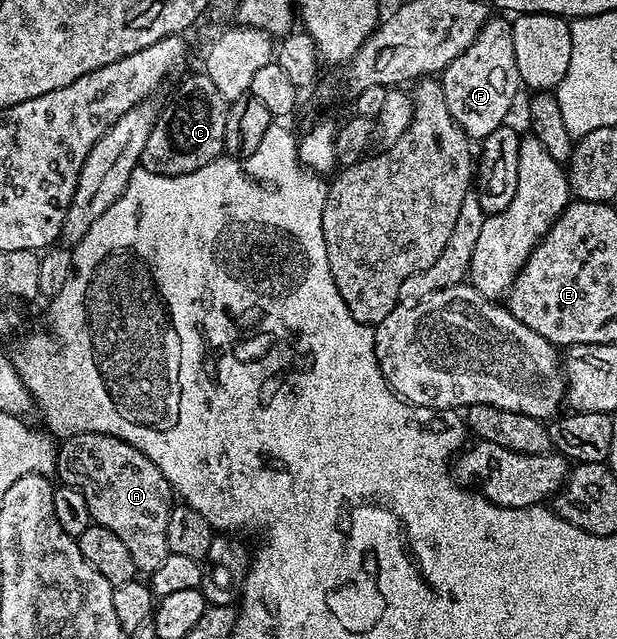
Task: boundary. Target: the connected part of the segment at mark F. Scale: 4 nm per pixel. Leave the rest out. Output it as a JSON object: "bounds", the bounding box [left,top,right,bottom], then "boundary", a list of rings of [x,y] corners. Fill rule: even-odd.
{"bounds":[440,17,522,140],"boundary":[[[505,17],[487,18],[472,44],[440,75],[444,104],[448,104],[452,120],[456,120],[471,140],[481,140],[488,132],[496,132],[496,128],[504,125],[522,86],[522,77],[516,68],[516,48],[512,48],[512,25],[502,18]]]}

